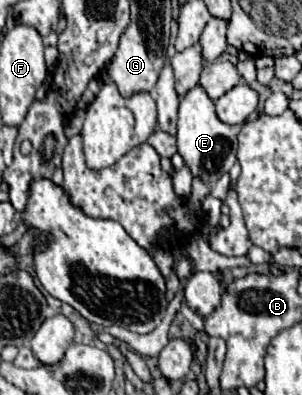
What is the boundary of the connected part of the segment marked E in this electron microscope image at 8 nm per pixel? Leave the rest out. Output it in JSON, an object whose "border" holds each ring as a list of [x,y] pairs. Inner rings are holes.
{"border":[[[196,84],[192,90],[188,90],[180,98],[180,110],[178,110],[178,152],[184,158],[184,162],[190,166],[194,176],[200,176],[206,184],[214,186],[216,180],[226,174],[232,164],[236,162],[236,144],[238,144],[238,132],[240,126],[224,124],[216,116],[214,100],[204,92],[200,84]]]}

